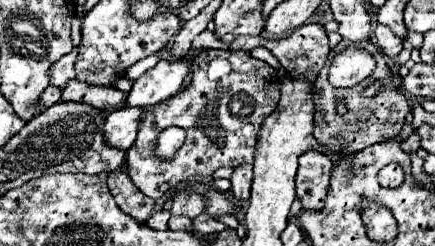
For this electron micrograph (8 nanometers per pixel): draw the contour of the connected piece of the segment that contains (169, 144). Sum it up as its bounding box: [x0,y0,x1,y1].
[155,128,185,160]

